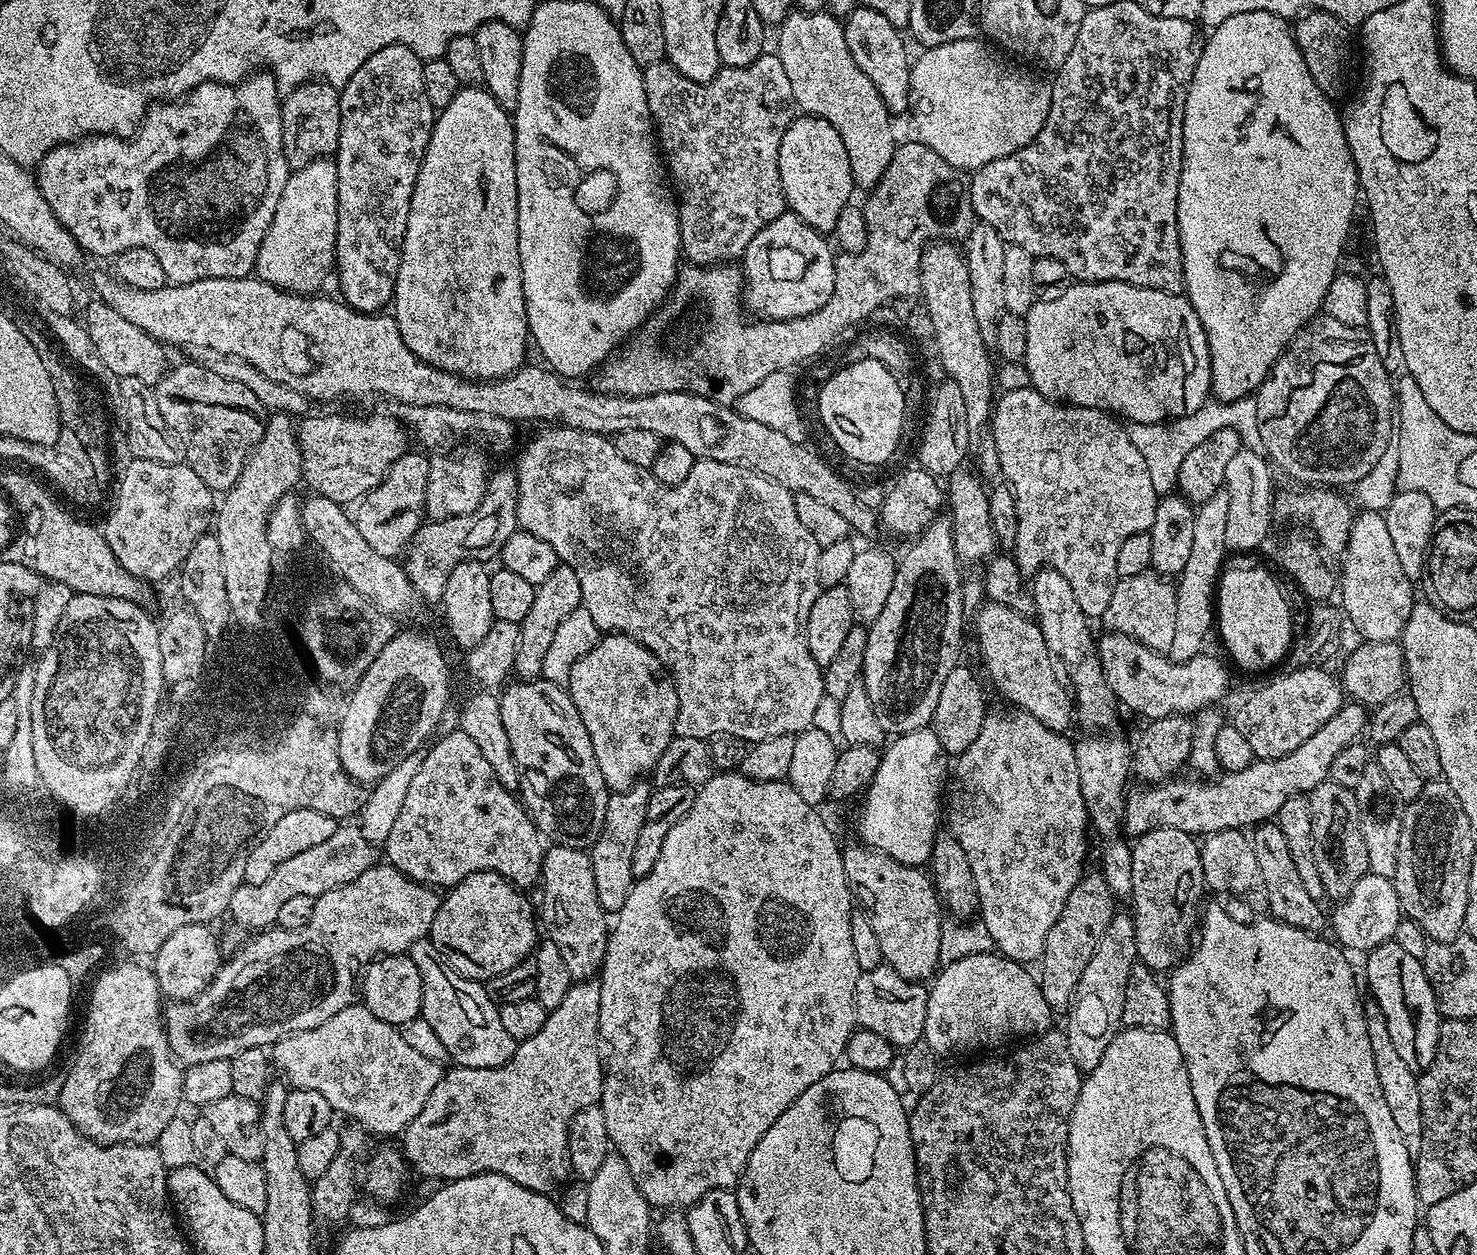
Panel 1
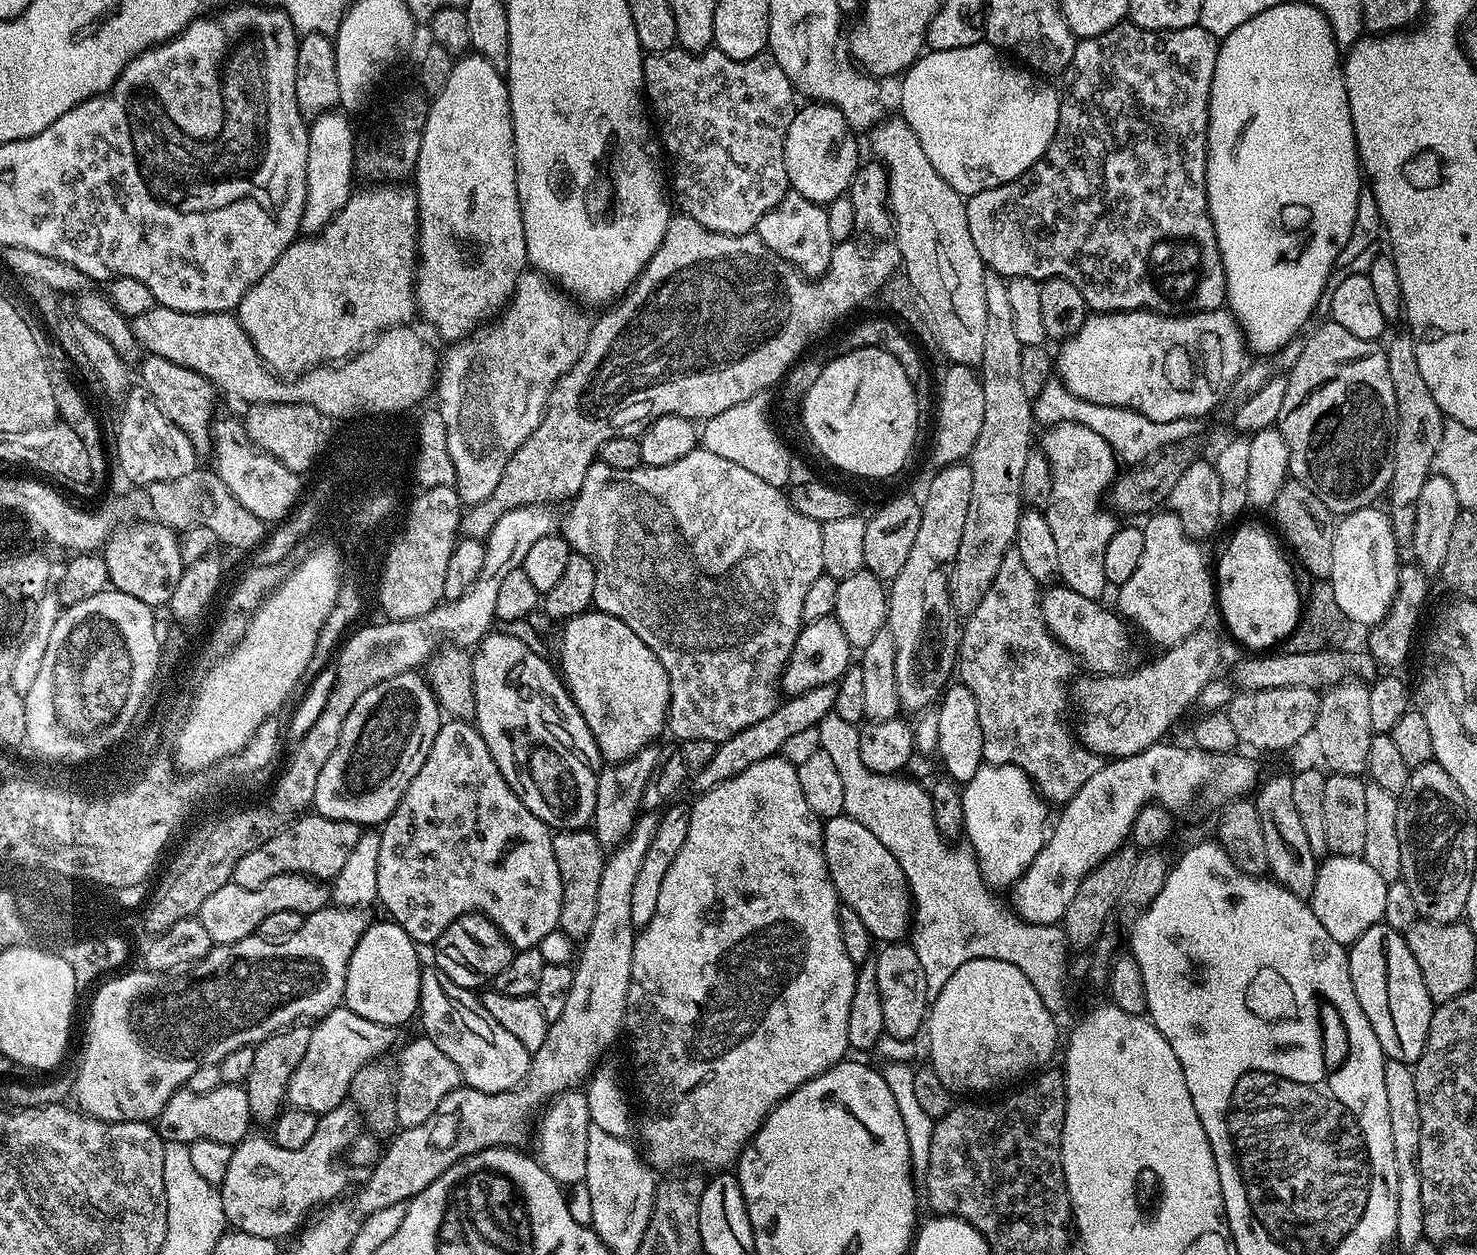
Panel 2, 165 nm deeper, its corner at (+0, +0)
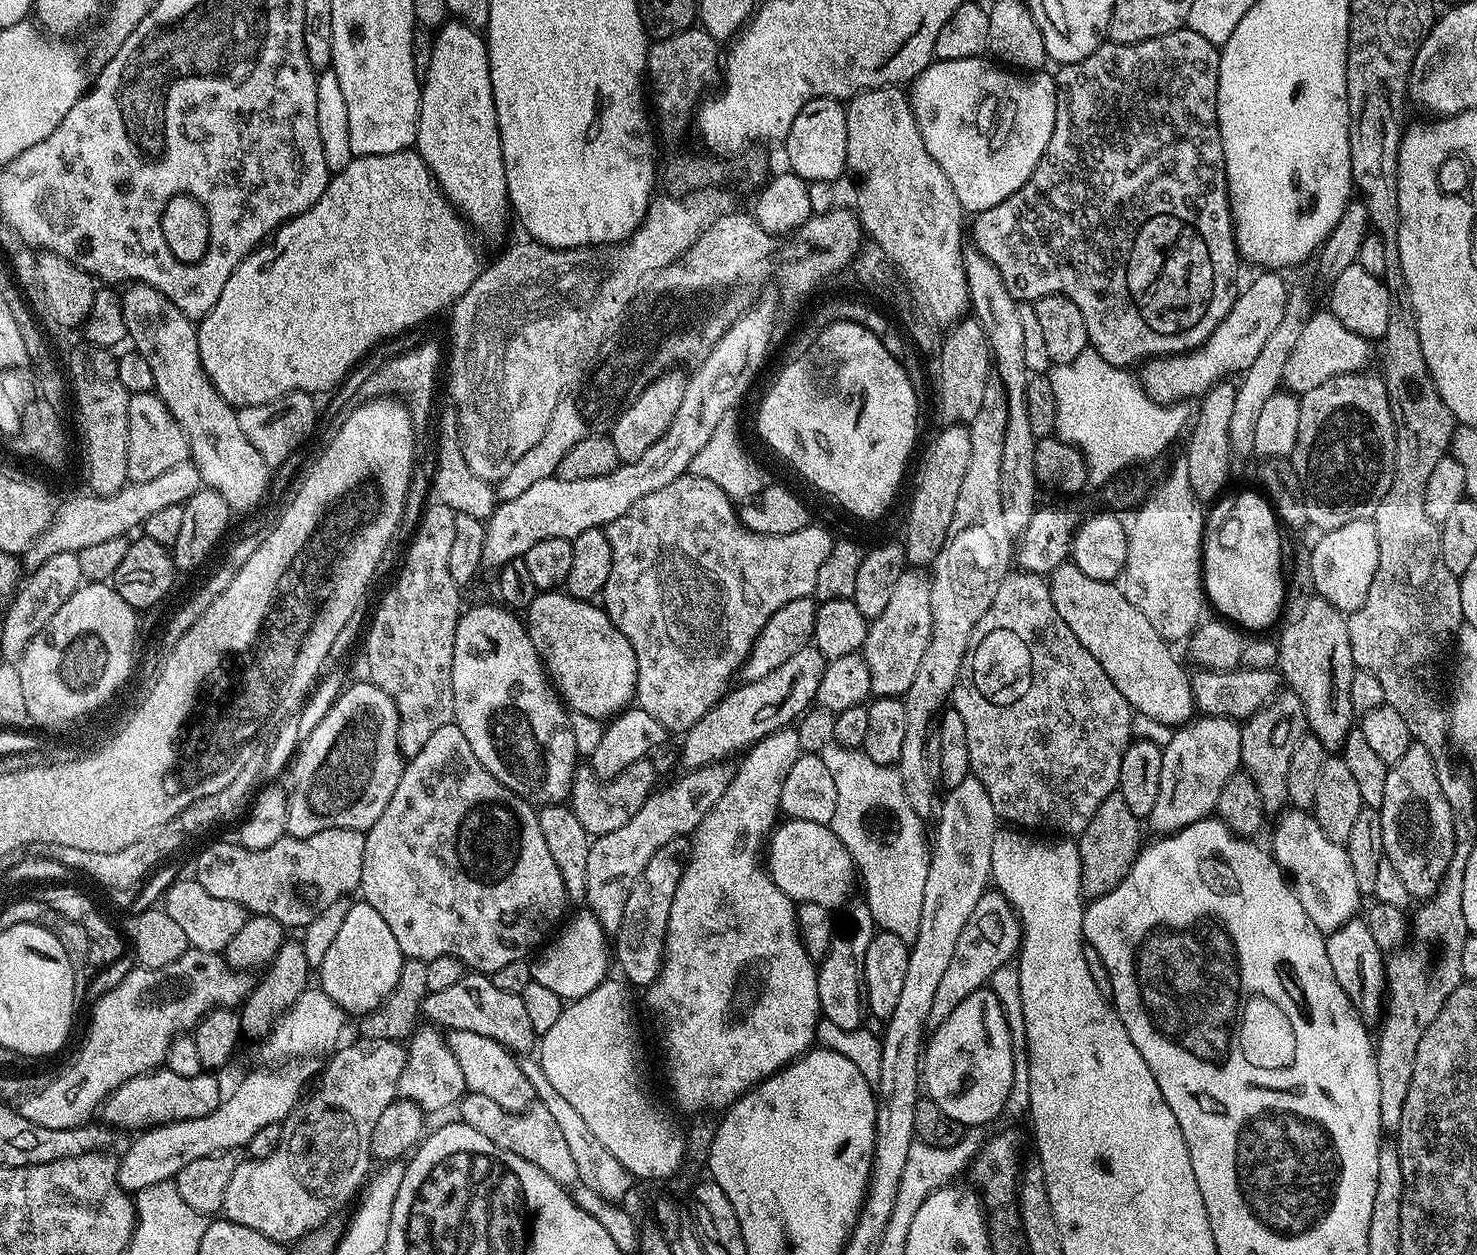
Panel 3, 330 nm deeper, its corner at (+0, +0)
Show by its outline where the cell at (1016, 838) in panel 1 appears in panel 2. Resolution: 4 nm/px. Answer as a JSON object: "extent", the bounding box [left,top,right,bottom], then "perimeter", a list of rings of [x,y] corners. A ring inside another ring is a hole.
{"extent":[963,763,1050,889],"perimeter":[[[983,763],[978,774],[963,785],[964,836],[989,888],[1011,889],[1044,849],[1046,829],[1050,824],[1047,807],[1045,797],[1031,778],[1013,764]]]}

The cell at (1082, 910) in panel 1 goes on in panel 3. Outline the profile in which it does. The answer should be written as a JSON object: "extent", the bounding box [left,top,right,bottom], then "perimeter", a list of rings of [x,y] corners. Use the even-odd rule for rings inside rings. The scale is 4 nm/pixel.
{"extent":[1082,786,1150,897],"perimeter":[[[1121,786],[1115,788],[1112,793],[1098,806],[1095,816],[1088,823],[1088,829],[1082,833],[1082,859],[1084,861],[1084,882],[1087,891],[1093,897],[1104,895],[1104,893],[1114,890],[1114,886],[1121,884],[1130,874],[1130,870],[1140,857],[1142,849],[1145,847],[1144,828],[1146,832],[1146,817],[1150,808],[1142,802],[1140,795],[1133,788]]]}

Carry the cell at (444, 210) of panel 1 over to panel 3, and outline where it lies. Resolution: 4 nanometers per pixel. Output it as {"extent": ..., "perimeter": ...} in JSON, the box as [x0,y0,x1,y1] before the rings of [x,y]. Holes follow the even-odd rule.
{"extent":[418,22,510,232],"perimeter":[[[449,22],[444,25],[443,28],[439,29],[438,36],[440,36],[440,41],[436,44],[436,49],[432,52],[432,69],[428,72],[428,80],[426,76],[426,83],[422,88],[422,99],[420,101],[420,135],[418,137],[418,151],[420,157],[425,160],[428,164],[428,169],[436,176],[436,180],[439,181],[441,188],[443,188],[444,193],[456,205],[457,209],[467,218],[468,222],[475,228],[481,228],[484,232],[500,232],[508,224],[508,216],[510,220],[510,199],[508,197],[508,166],[504,163],[504,147],[502,146],[502,138],[500,137],[500,118],[496,113],[496,107],[498,101],[496,99],[496,91],[492,88],[492,63],[488,60],[488,46],[485,37],[481,35],[477,29],[473,28],[471,24],[465,24],[463,22]]]}

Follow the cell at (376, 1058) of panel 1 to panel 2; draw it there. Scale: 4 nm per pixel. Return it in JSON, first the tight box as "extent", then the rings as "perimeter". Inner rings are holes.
{"extent":[394,1038,462,1129],"perimeter":[[[426,1038],[419,1039],[410,1041],[401,1050],[400,1065],[395,1065],[394,1068],[396,1122],[401,1129],[413,1128],[426,1122],[426,1118],[430,1118],[430,1114],[438,1110],[438,1102],[442,1102],[442,1098],[450,1094],[450,1090],[459,1088],[462,1084],[458,1066],[454,1066],[454,1062],[450,1062],[450,1058],[446,1058],[446,1054],[442,1054],[442,1050],[434,1046],[434,1042]]]}

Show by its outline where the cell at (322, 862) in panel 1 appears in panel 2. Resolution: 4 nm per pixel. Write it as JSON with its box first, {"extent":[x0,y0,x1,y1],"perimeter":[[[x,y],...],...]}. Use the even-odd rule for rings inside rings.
{"extent":[198,872,330,945],"perimeter":[[[297,872],[278,874],[270,878],[270,882],[262,882],[254,890],[246,890],[246,886],[234,883],[222,885],[206,902],[202,902],[198,918],[202,926],[206,926],[206,934],[210,934],[213,945],[233,944],[242,938],[259,933],[260,923],[270,914],[282,910],[294,910],[304,917],[320,908],[329,907],[330,888],[327,883],[311,876],[303,876]]]}

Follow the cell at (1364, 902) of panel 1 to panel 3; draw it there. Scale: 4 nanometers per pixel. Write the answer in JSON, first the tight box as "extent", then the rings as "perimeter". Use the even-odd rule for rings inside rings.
{"extent":[1271,810,1360,930],"perimeter":[[[1291,810],[1280,820],[1276,833],[1272,836],[1271,851],[1281,865],[1294,877],[1297,889],[1306,897],[1306,907],[1312,919],[1324,930],[1341,928],[1346,921],[1353,919],[1360,908],[1360,876],[1352,865],[1352,856],[1343,848],[1339,839],[1333,838],[1327,827],[1319,819],[1316,820],[1308,810]]]}

